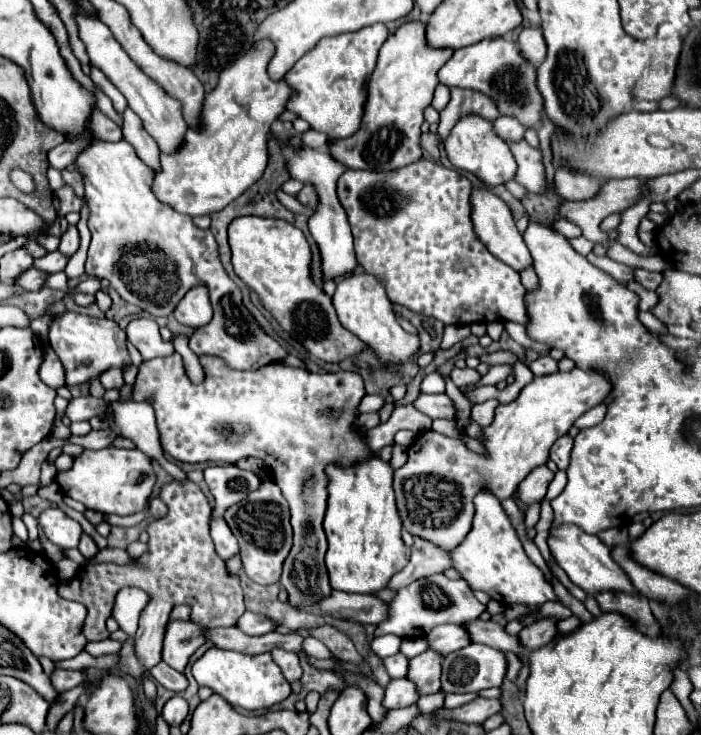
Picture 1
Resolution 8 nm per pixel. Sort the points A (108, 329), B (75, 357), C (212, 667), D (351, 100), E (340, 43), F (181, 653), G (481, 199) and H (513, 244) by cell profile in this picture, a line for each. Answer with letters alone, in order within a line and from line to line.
A B
C
D E
F
G H

